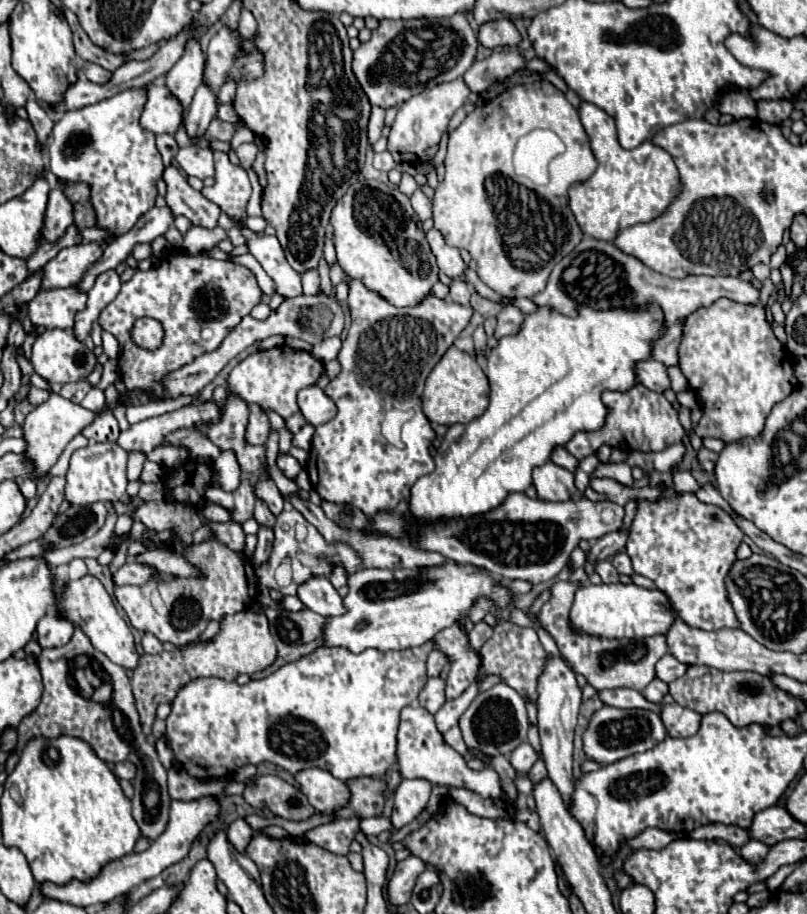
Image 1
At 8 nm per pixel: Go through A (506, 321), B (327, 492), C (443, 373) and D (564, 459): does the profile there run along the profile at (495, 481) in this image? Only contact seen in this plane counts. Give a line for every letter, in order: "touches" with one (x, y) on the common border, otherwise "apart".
A: touches (515, 333)
B: touches (422, 476)
C: touches (488, 400)
D: touches (553, 449)

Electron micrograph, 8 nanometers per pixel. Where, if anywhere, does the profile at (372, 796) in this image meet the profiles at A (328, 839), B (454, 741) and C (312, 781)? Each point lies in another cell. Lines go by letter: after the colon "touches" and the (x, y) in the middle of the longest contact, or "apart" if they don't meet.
A: touches (349, 816)
B: apart
C: touches (349, 797)

